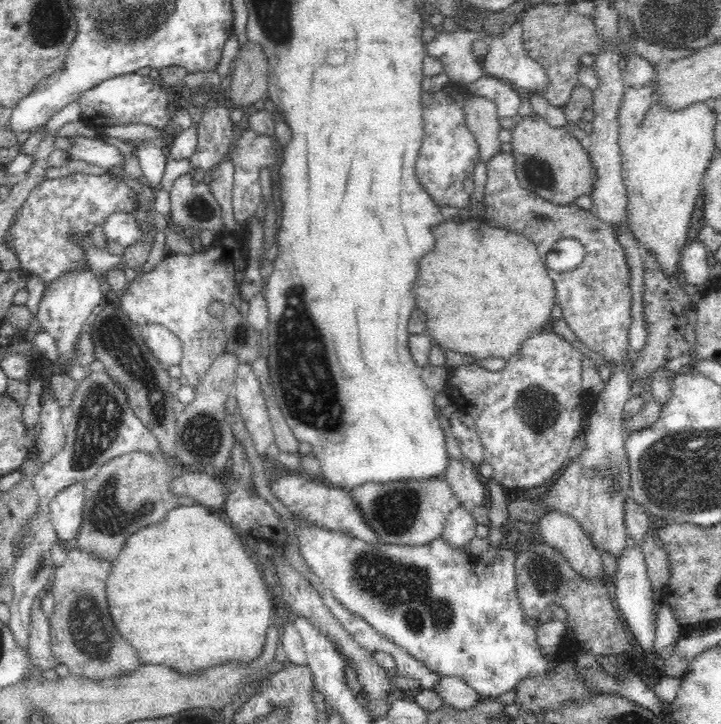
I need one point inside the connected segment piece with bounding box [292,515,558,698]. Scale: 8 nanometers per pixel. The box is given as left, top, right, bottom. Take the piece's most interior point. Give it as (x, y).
(460, 617)

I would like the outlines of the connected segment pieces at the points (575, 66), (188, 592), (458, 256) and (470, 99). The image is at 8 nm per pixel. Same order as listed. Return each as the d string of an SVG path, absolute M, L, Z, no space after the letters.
M560 2L557 4L536 3L522 12L518 22L523 28L523 47L529 58L541 65L547 84L536 88L536 93L545 98L552 106L562 107L572 96L572 90L580 85L579 71L587 68L580 62L582 54L596 55L603 47L603 38L598 36L593 17L582 15L574 5Z
M184 503L179 507L173 508L168 512L168 516L164 518L164 520L160 521L160 524L152 524L152 526L148 525L146 528L139 528L136 534L132 534L132 536L128 537L120 554L113 560L112 570L108 576L107 584L106 584L106 595L107 595L107 604L110 609L110 616L118 629L118 632L128 640L128 644L138 652L138 658L140 658L140 662L142 664L164 664L164 666L170 666L170 668L174 668L176 672L179 674L196 674L196 672L202 672L202 670L206 670L206 668L214 668L214 666L220 666L220 664L224 664L224 662L230 662L230 660L235 660L237 664L251 664L260 656L260 652L264 650L264 644L266 642L266 630L268 630L268 626L270 626L270 612L275 609L273 605L273 600L270 600L270 596L268 596L268 588L266 588L266 582L264 582L264 578L262 578L262 574L260 574L261 570L258 570L258 566L250 560L250 554L246 552L246 545L250 543L242 542L240 539L239 533L232 528L230 522L226 524L222 518L218 518L218 514L210 514L211 509L208 507L198 505L196 503Z
M474 217L467 220L452 219L450 221L442 221L440 224L432 226L431 230L435 237L435 244L432 251L417 260L417 268L420 268L420 270L417 270L418 278L413 282L411 292L413 293L413 298L415 298L415 306L425 315L426 334L442 350L452 350L460 354L468 354L468 356L472 356L475 360L476 358L482 358L483 360L484 358L502 358L508 362L522 348L522 344L528 338L532 338L534 335L549 329L552 322L552 307L554 306L556 296L555 284L553 284L553 278L549 276L545 262L540 258L536 244L520 233L512 232L505 228L494 227Z
M467 93L463 109L468 129L476 137L479 155L483 162L488 162L492 156L500 153L500 124L495 104L476 94Z

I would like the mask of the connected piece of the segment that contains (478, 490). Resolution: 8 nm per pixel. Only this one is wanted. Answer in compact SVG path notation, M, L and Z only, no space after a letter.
M451 460L448 471L444 474L445 481L451 486L458 504L480 506L486 503L488 487L478 479L478 471L464 461Z

